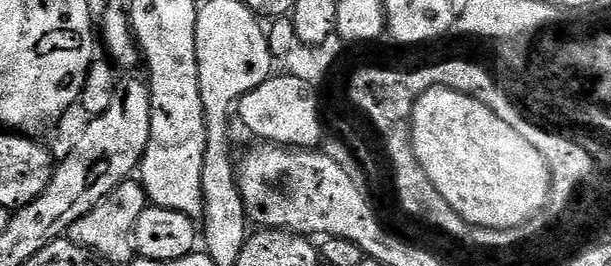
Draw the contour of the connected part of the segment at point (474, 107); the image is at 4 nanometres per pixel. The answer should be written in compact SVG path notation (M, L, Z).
M447 87L428 89L414 102L410 139L440 197L471 228L512 229L545 205L551 177L544 156L478 99Z

